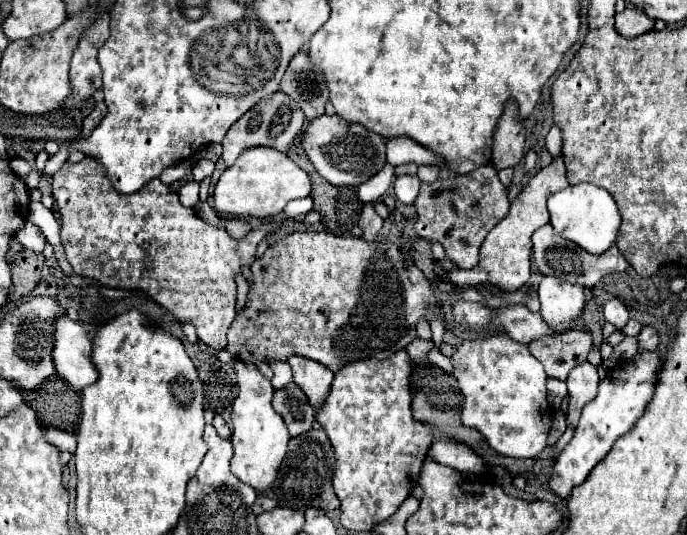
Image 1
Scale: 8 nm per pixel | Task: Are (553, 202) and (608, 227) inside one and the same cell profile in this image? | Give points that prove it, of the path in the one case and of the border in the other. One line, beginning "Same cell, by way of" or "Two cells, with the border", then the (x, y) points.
Same cell, by way of (581, 214)

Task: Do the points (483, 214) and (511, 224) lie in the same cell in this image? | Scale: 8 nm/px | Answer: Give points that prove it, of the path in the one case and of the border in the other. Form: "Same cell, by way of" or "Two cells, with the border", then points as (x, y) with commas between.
Two cells, with the border (457, 266), (463, 270), (470, 270), (478, 265), (479, 250), (484, 239), (506, 217), (511, 203)

